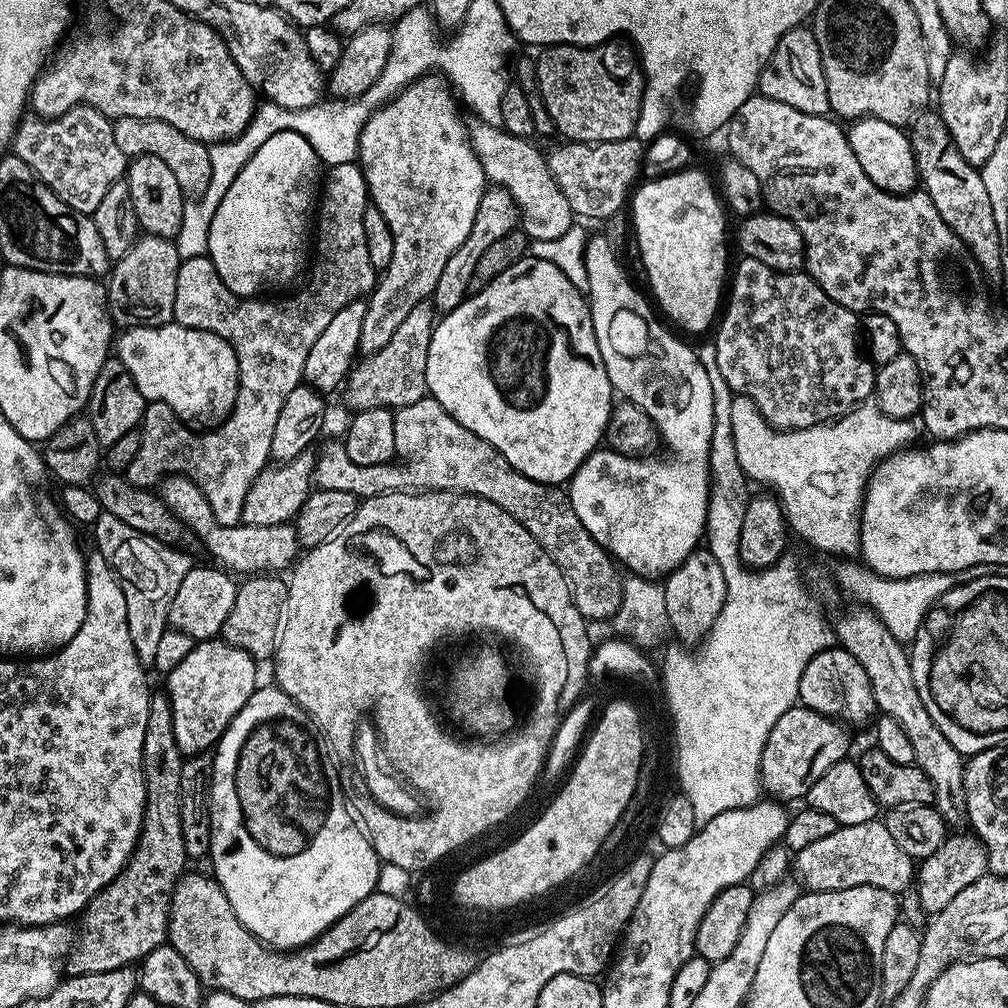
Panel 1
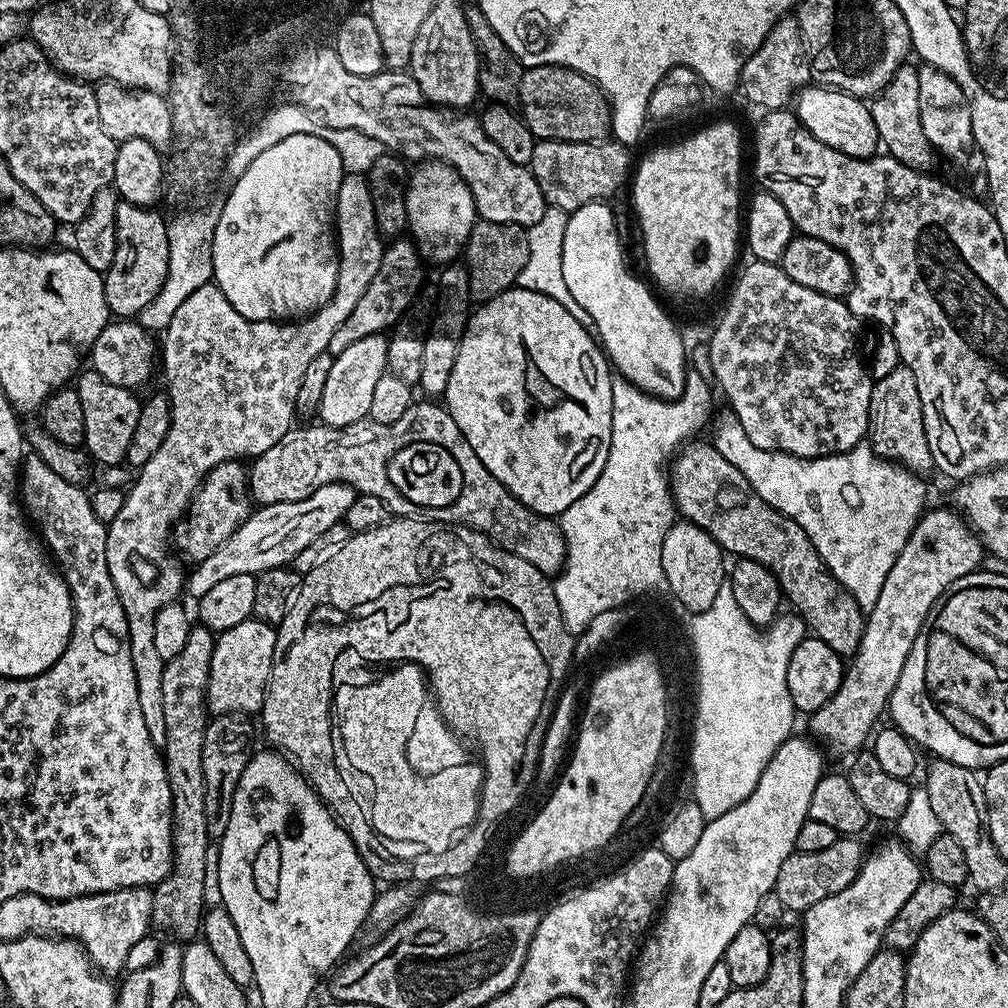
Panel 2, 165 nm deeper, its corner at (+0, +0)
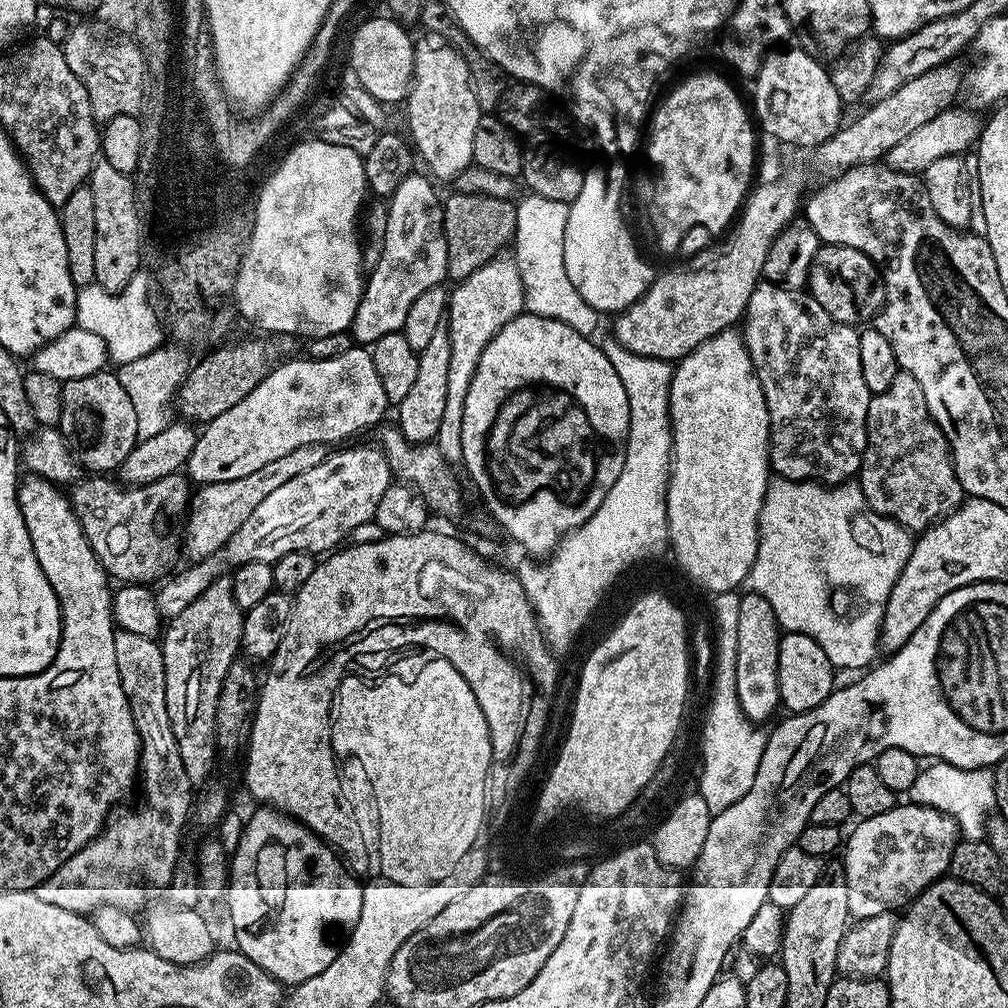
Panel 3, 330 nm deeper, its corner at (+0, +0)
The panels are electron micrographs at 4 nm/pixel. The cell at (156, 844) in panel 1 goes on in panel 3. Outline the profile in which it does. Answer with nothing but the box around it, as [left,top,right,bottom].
[162,574,244,786]

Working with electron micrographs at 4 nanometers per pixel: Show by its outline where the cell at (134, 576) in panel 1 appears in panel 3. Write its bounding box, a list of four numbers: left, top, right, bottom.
[34,631,194,914]

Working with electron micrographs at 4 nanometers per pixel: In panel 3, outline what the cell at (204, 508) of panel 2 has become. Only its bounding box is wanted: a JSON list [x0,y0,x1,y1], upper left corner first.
[70,474,189,584]

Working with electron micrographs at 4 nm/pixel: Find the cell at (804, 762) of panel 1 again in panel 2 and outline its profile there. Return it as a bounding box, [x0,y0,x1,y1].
[811,508,986,754]

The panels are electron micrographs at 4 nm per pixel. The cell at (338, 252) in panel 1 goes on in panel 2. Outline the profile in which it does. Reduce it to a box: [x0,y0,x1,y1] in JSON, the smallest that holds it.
[124,172,386,520]

